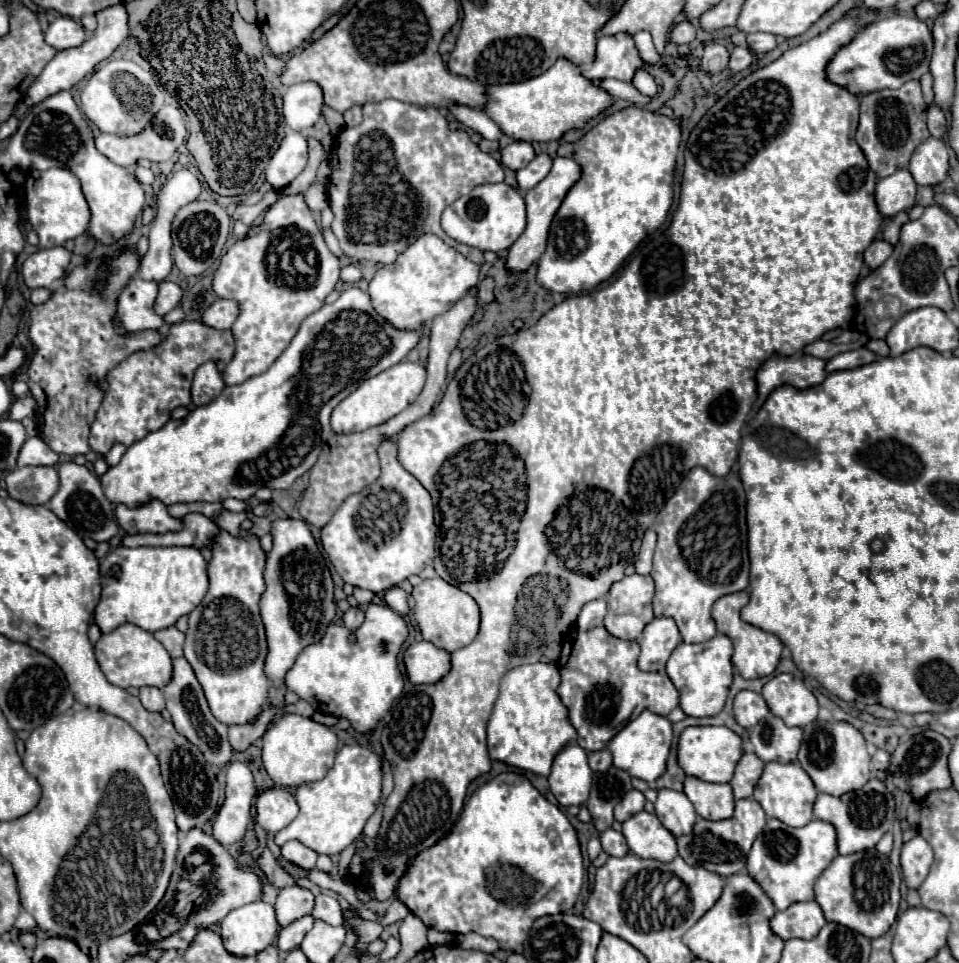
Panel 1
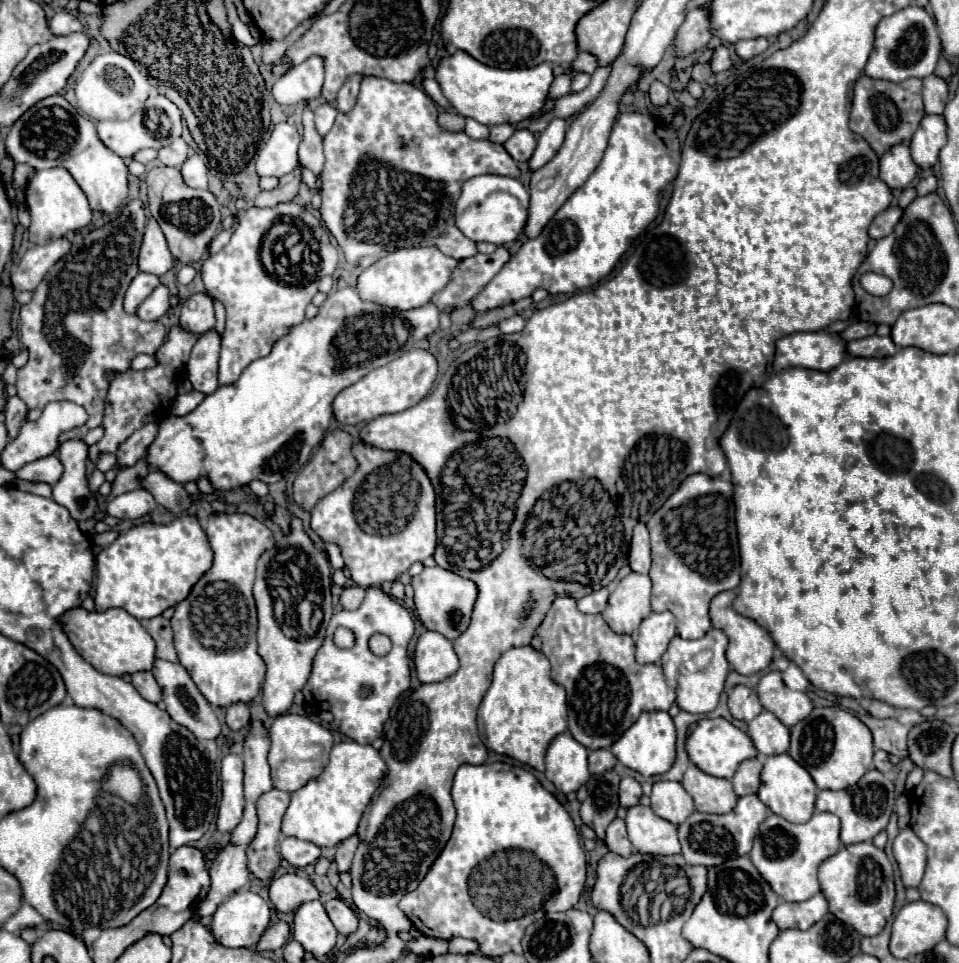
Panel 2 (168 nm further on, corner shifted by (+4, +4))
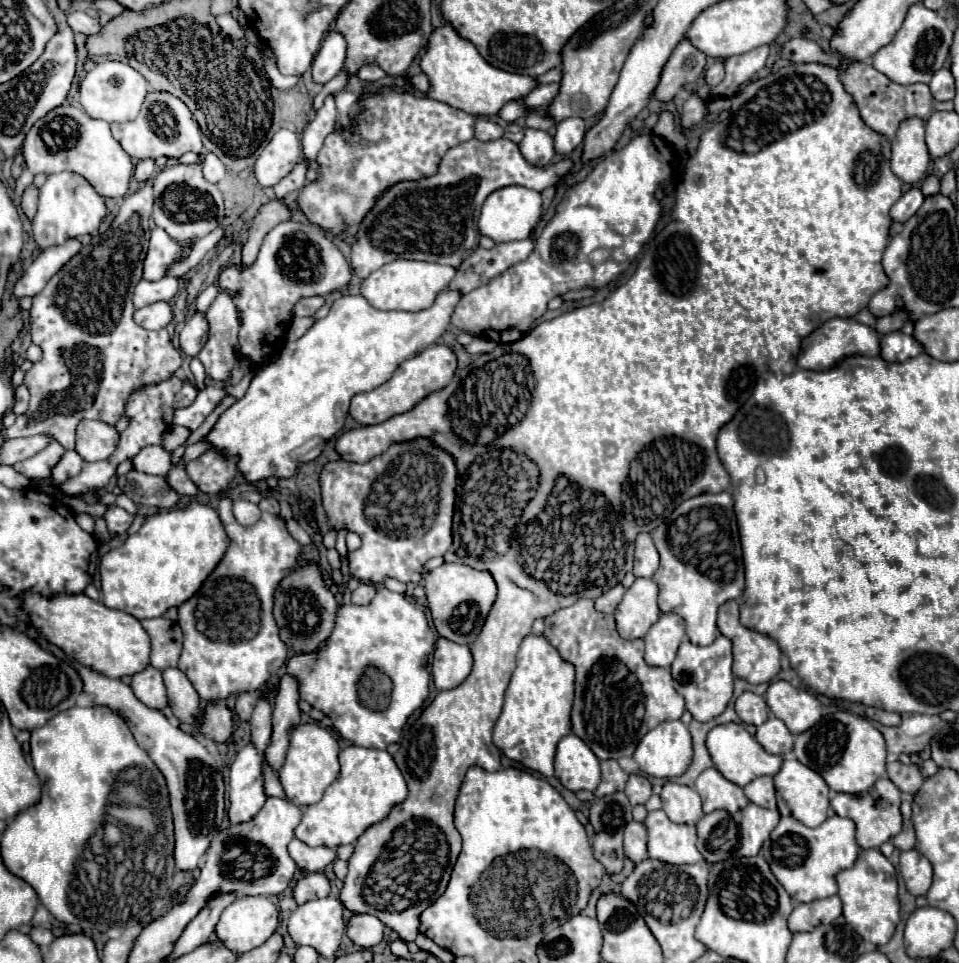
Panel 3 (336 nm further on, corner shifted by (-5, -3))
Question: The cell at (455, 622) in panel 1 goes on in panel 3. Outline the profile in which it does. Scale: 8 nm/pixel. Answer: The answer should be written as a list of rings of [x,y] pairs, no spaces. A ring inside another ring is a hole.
[[[461,562],[443,564],[425,574],[425,594],[429,602],[429,610],[433,616],[433,624],[439,636],[455,642],[455,644],[471,644],[475,642],[481,626],[495,602],[497,586],[489,572],[477,572]]]

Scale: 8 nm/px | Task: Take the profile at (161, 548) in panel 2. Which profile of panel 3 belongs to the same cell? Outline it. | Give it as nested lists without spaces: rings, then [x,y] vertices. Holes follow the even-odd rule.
[[[193,502],[185,510],[169,510],[169,512],[159,512],[155,516],[149,516],[137,534],[129,536],[121,546],[113,548],[101,558],[99,572],[101,572],[103,604],[107,608],[127,612],[137,620],[159,618],[169,608],[181,606],[201,588],[205,578],[223,560],[227,546],[229,546],[229,538],[221,526],[217,512],[205,504]]]

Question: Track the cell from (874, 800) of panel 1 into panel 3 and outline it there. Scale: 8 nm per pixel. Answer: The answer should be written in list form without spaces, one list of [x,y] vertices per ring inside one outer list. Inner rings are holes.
[[[879,778],[871,790],[863,794],[831,794],[831,808],[835,814],[843,818],[851,818],[857,826],[857,844],[867,850],[867,848],[879,848],[883,842],[889,838],[897,836],[901,832],[903,820],[901,820],[901,790],[889,780],[889,778]]]

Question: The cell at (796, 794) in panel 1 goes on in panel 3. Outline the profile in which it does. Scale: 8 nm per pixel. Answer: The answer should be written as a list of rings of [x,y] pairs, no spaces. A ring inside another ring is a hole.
[[[785,758],[781,770],[775,774],[775,790],[777,790],[777,808],[781,816],[793,816],[801,824],[815,828],[825,822],[829,810],[829,786],[825,780],[813,772],[811,768],[803,766],[795,758]]]

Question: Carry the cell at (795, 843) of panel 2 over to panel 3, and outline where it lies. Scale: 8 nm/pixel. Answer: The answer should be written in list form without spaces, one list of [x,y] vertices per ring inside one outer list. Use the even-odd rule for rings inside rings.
[[[833,814],[821,826],[807,828],[793,816],[785,816],[771,832],[771,848],[763,850],[761,854],[793,902],[813,902],[833,896],[837,894],[835,874],[843,868],[851,868],[857,860],[855,824],[849,818]]]

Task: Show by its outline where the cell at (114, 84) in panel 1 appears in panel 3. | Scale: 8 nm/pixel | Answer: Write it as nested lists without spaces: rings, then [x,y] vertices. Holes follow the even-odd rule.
[[[87,62],[85,71],[85,78],[79,84],[79,92],[81,106],[91,118],[99,118],[105,122],[129,122],[137,118],[137,112],[141,110],[145,96],[151,92],[149,82],[137,70],[123,62]]]

